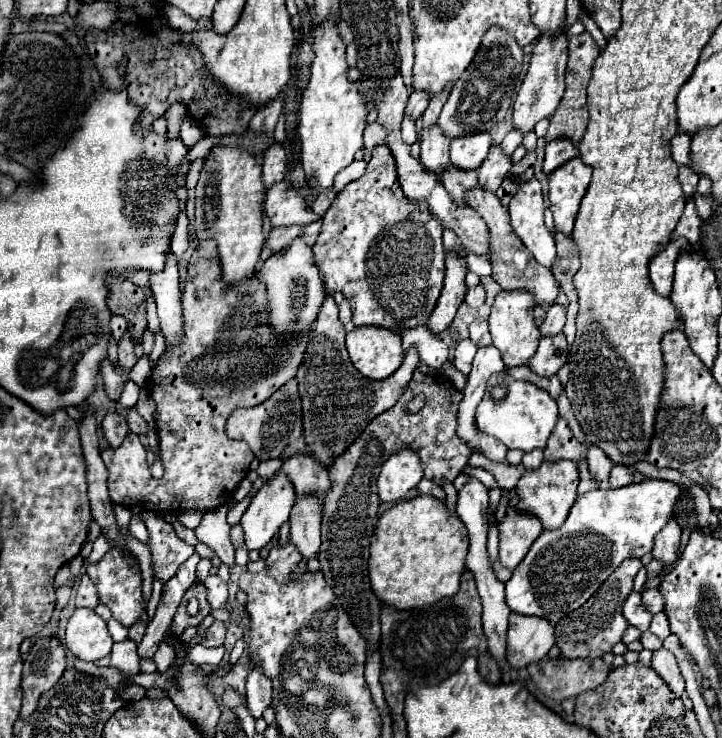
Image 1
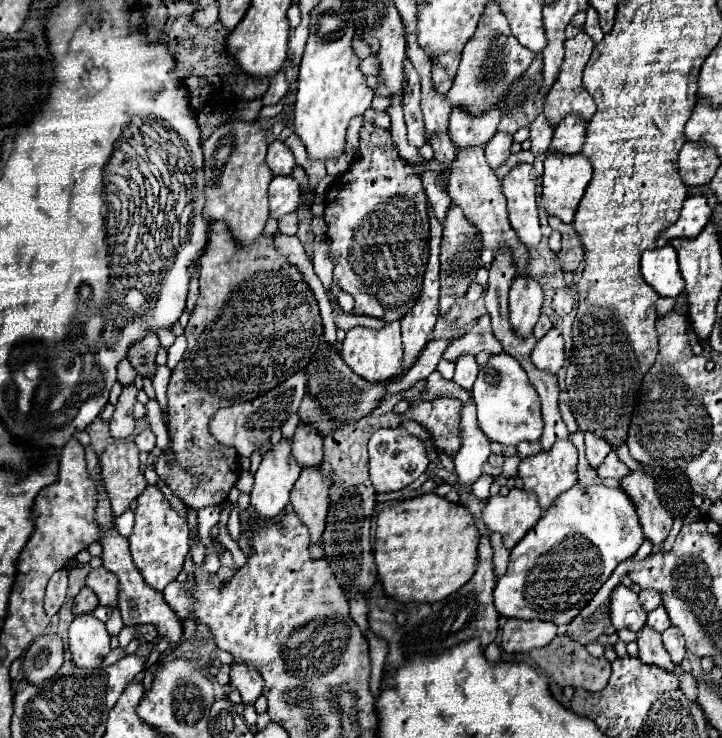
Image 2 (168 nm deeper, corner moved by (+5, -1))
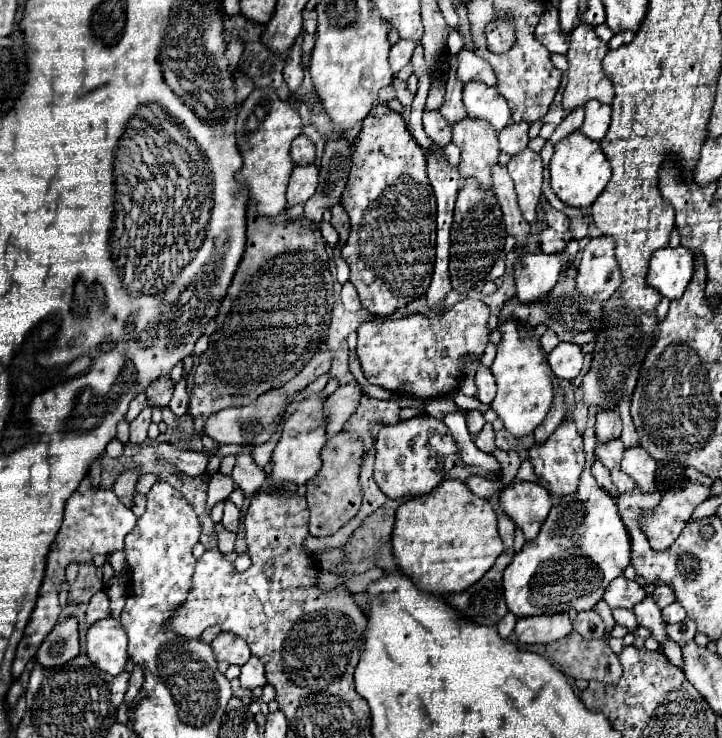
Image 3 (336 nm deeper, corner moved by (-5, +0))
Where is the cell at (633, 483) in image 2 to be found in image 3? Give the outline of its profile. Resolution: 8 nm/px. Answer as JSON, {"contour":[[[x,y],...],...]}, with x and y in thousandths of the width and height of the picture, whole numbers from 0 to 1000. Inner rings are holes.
{"contour":[[[873,606],[864,611],[861,622],[861,638],[873,644],[881,654],[881,660],[889,668],[906,668],[914,665],[909,654],[909,625],[889,608],[889,606]]]}

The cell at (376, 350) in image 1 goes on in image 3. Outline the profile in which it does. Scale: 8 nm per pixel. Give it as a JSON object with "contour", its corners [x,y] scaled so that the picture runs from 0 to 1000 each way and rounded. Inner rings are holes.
{"contour":[[[643,405],[618,419],[609,432],[593,432],[587,427],[565,427],[560,432],[537,432],[537,435],[507,435],[496,443],[496,486],[501,492],[504,511],[529,527],[554,533],[554,535],[573,535],[584,541],[612,538],[629,524],[640,519],[640,484],[645,481],[665,481],[676,467],[676,416],[662,405]]]}

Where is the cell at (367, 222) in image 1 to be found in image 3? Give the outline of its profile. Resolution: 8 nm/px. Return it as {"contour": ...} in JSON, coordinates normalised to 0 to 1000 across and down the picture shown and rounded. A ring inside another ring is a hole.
{"contour":[[[518,145],[501,167],[488,207],[488,229],[474,262],[474,280],[485,294],[485,321],[474,335],[474,351],[485,359],[485,383],[496,392],[501,416],[515,427],[537,430],[548,419],[584,402],[598,381],[604,346],[604,270],[590,237],[590,210],[571,188],[554,153],[540,145]],[[526,335],[562,335],[554,340],[526,340]]]}

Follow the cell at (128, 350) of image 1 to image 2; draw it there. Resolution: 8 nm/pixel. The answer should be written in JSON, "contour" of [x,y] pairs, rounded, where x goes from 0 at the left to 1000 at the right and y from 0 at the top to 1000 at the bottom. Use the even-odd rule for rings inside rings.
{"contour":[[[177,523],[169,528],[166,534],[166,542],[161,547],[161,556],[158,556],[158,564],[155,564],[155,572],[152,572],[152,588],[158,593],[177,593],[186,588],[186,545],[188,545],[188,534],[191,534],[191,526],[188,523]]]}

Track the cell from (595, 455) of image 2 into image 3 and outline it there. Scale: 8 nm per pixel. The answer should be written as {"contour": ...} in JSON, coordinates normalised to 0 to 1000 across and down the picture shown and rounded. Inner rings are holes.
{"contour":[[[828,557],[825,568],[825,595],[828,600],[842,600],[850,595],[859,595],[861,573],[859,573],[859,560],[853,557]]]}

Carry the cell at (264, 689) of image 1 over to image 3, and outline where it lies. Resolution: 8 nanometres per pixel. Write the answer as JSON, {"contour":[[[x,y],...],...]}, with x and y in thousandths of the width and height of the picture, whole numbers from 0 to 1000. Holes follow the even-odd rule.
{"contour":[[[346,890],[338,901],[335,901],[335,912],[332,912],[332,928],[338,934],[355,934],[355,931],[366,931],[368,923],[368,909],[366,909],[366,898],[357,890]]]}

